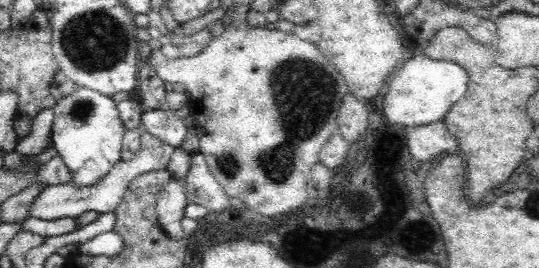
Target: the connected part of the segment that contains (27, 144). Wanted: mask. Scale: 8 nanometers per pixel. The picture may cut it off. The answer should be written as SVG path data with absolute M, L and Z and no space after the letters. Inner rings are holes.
M53 107L38 110L32 118L32 132L17 142L16 152L28 159L52 147L51 131L54 117Z

